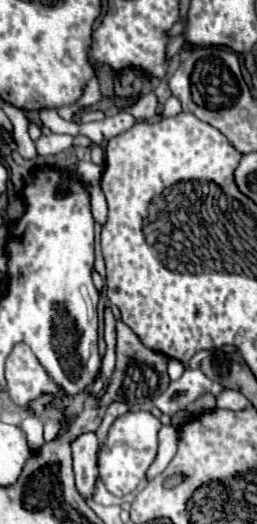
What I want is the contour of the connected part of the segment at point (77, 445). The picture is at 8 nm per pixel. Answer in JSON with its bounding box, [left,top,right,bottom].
[70,432,98,498]

